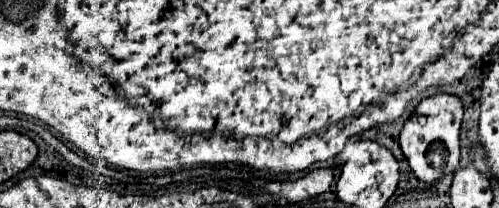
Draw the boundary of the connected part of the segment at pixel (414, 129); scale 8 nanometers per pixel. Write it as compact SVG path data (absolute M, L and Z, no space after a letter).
M438 92L430 98L424 98L410 118L406 120L400 132L400 148L422 182L434 182L444 174L456 172L460 160L460 124L462 124L462 100L454 94Z

